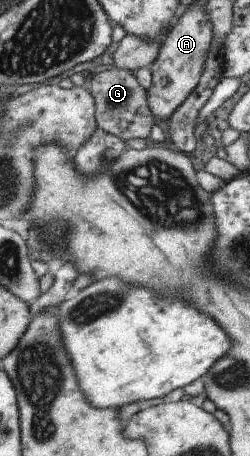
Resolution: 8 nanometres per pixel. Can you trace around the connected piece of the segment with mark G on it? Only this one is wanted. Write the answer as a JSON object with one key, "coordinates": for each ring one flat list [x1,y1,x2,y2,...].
{"coordinates":[[113,66,111,70,95,73,88,80,87,90,95,104,94,116,98,127,117,136,125,143,132,138,142,138,142,140,147,138,154,123,147,105,147,92,138,85,130,71]]}

